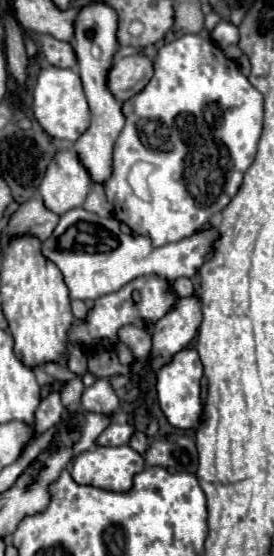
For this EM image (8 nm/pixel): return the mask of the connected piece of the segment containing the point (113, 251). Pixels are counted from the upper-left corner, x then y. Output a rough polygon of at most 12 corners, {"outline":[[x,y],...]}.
{"outline":[[84,208],[60,216],[42,256],[72,300],[152,272],[194,278],[216,230],[152,248]]}

